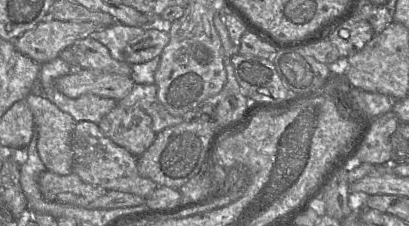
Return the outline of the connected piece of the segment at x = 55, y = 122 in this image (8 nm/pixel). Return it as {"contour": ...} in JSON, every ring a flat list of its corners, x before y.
{"contour":[[32,94,25,98,38,131,38,152,46,169,59,175,73,172,72,135,76,121,48,98]]}

